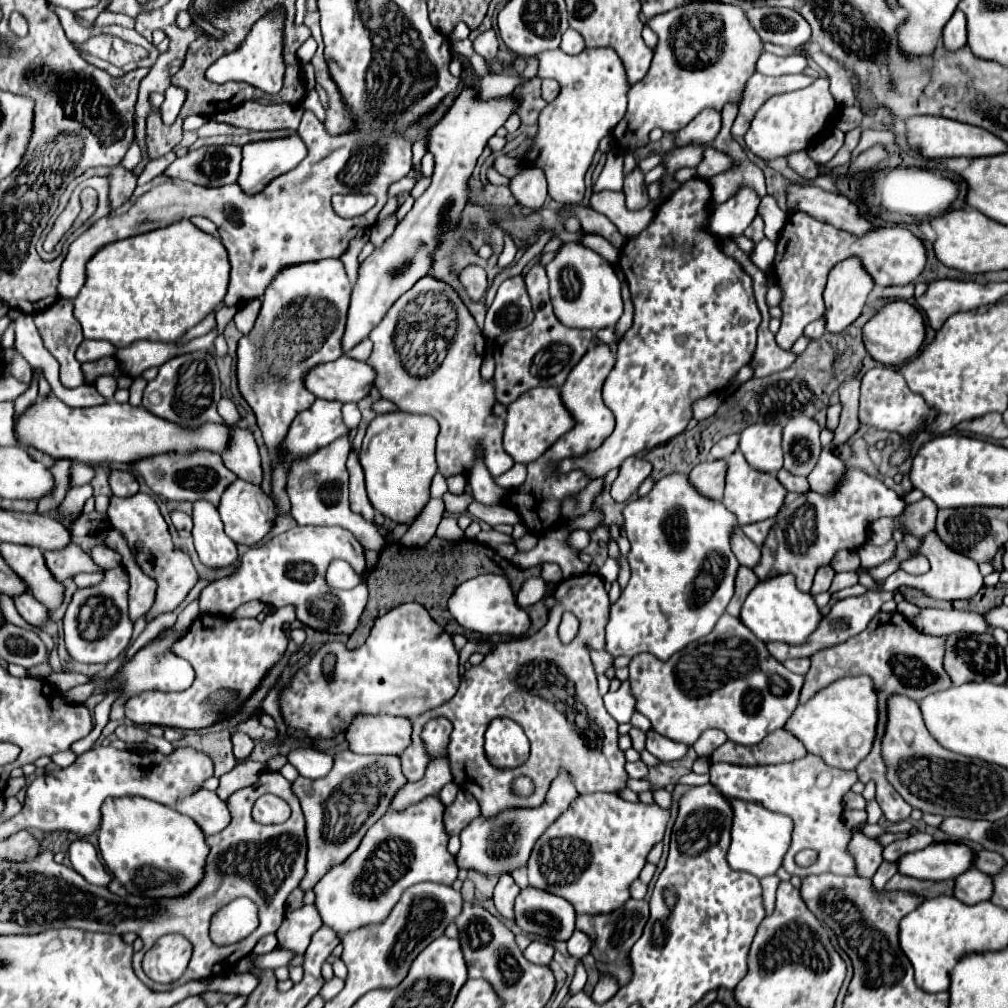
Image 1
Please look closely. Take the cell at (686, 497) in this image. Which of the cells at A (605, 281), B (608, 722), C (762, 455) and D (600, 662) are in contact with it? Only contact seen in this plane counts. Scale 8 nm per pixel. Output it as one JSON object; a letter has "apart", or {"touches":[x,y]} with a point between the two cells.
{"A":"apart","B":{"touches":[605,627]},"C":"apart","D":{"touches":[608,654]}}

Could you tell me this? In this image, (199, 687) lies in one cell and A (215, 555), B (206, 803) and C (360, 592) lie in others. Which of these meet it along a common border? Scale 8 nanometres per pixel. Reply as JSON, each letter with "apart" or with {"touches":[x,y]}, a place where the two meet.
{"A":"apart","B":"apart","C":{"touches":[289,605]}}

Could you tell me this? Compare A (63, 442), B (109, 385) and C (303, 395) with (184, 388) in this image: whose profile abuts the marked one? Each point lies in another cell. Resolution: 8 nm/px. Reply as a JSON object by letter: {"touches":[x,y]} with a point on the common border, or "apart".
{"A":{"touches":[179,424]},"B":"apart","C":"apart"}

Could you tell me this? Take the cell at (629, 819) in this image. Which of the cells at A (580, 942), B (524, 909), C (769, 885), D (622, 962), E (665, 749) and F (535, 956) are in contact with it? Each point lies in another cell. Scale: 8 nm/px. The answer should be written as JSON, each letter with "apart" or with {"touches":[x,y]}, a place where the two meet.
{"A":"apart","B":{"touches":[555,894]},"C":"apart","D":{"touches":[604,913]},"E":"apart","F":"apart"}

